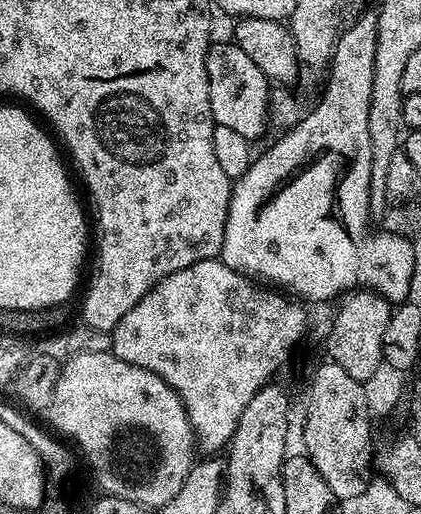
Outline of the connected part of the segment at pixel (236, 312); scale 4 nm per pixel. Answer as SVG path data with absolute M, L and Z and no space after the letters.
M220 259L200 261L183 271L175 271L171 275L167 275L155 288L147 291L147 295L143 295L143 299L139 299L139 303L135 303L135 307L131 307L131 311L127 311L127 315L123 315L123 319L119 319L119 323L111 331L111 338L113 337L111 351L119 359L123 359L135 367L143 367L147 371L162 377L180 395L189 421L193 425L193 436L200 452L202 449L202 454L217 455L228 446L235 427L239 423L239 415L243 415L247 403L251 403L251 399L255 399L255 391L259 391L264 385L270 384L276 378L273 376L276 375L277 369L283 368L292 359L293 352L300 347L301 340L305 337L305 328L309 325L308 319L305 318L304 308L306 309L304 304L290 299L284 292L274 291L269 287L258 287L250 278L245 277L242 273L236 273Z

